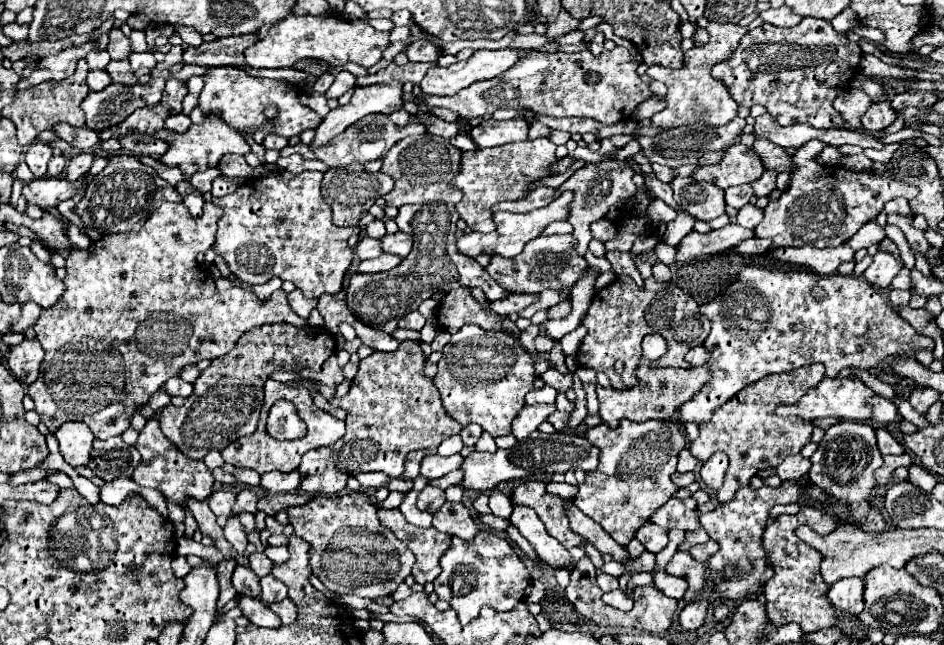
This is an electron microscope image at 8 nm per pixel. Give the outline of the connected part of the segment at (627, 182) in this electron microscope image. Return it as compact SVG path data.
M603 160L599 164L585 164L583 168L575 170L559 188L555 188L553 196L563 194L565 190L573 192L571 216L567 216L567 222L573 226L573 236L577 240L575 250L579 250L581 256L585 256L587 246L589 246L589 242L593 238L591 232L589 232L589 224L599 220L603 214L607 214L607 210L611 206L623 206L623 204L627 204L637 194L637 186L631 180L633 174L635 174L633 168L629 168L621 160Z

